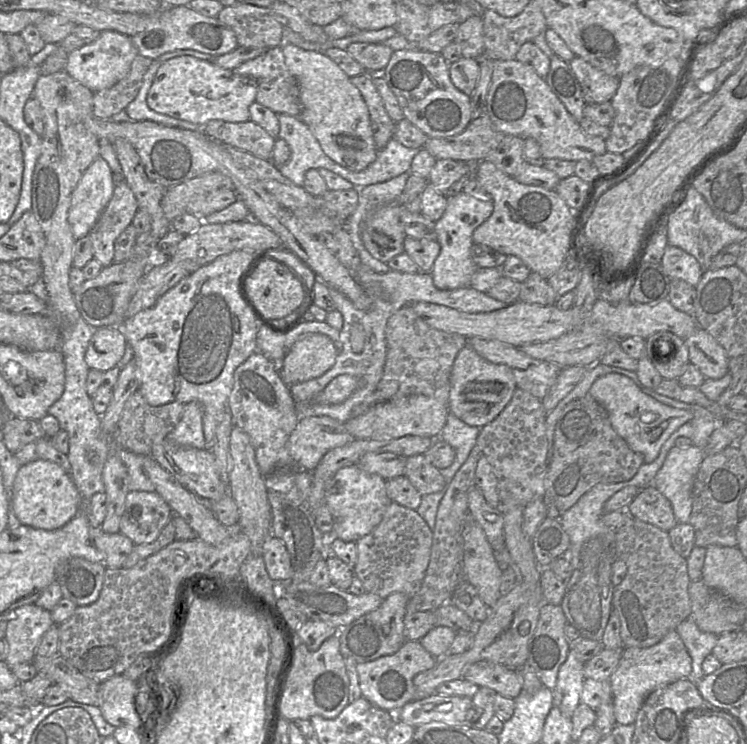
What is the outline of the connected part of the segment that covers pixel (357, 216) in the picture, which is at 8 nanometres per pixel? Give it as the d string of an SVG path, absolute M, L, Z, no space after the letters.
M408 171L388 181L366 186L360 191L358 206L348 219L351 240L357 251L365 249L359 234L365 215L379 205L399 203L399 197L411 175Z

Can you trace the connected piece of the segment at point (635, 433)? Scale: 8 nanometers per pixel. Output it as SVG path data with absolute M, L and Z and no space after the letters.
M619 374L598 378L589 395L607 410L614 430L634 452L642 456L644 463L653 462L666 440L694 417L690 411L664 405L644 394L630 378Z

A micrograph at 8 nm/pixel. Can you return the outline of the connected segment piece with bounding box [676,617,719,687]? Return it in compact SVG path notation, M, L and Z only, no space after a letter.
M691 617L682 621L676 630L692 658L692 671L687 679L697 687L698 682L704 676L703 661L712 653L719 635L701 631Z

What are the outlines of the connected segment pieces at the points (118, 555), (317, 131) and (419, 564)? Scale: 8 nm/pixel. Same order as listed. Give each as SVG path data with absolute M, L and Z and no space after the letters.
M101 527L90 530L91 544L103 552L106 568L120 568L135 544L121 533L107 533Z
M284 43L285 64L299 85L300 118L317 138L324 153L341 166L361 171L377 155L368 107L350 77L327 55Z
M392 502L380 523L358 539L354 574L367 592L385 599L394 592L414 596L420 589L429 564L433 531L416 510Z

